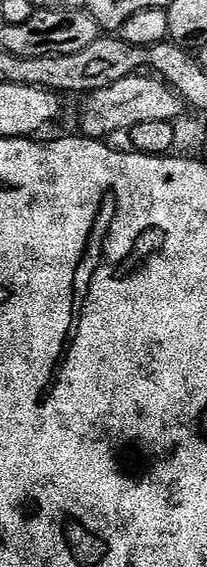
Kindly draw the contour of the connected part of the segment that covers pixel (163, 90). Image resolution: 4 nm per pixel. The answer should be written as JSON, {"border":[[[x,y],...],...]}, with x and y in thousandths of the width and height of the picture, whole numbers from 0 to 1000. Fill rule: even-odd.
{"border":[[[628,131],[604,141],[565,141],[502,159],[435,160],[396,175],[401,196],[382,201],[382,222],[406,238],[464,247],[512,245],[512,236],[633,231],[662,219],[720,219],[734,212],[845,215],[860,201],[894,194],[894,182],[783,138]]]}

